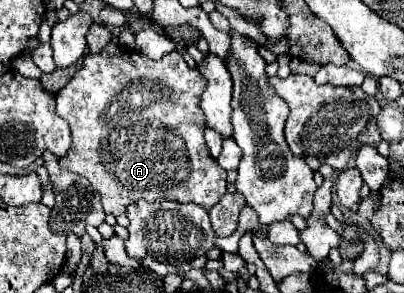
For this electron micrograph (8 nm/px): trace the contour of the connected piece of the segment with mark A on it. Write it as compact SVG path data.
M108 43L98 55L86 55L82 69L56 95L56 113L72 131L70 151L60 159L60 167L86 177L100 193L104 213L114 217L124 215L126 205L138 199L198 203L210 209L226 193L226 171L208 155L204 141L206 123L200 111L202 91L204 77L188 67L178 51L152 60L138 51L122 51L118 45Z

